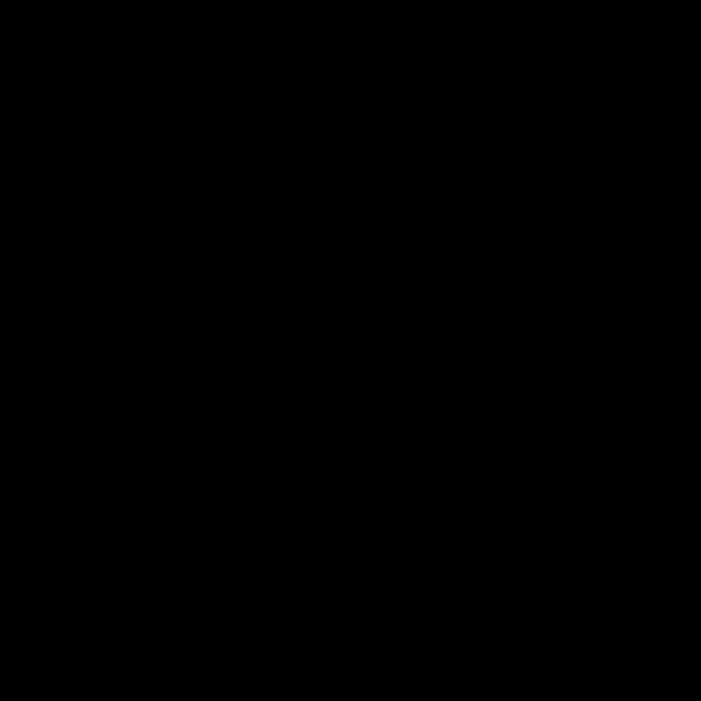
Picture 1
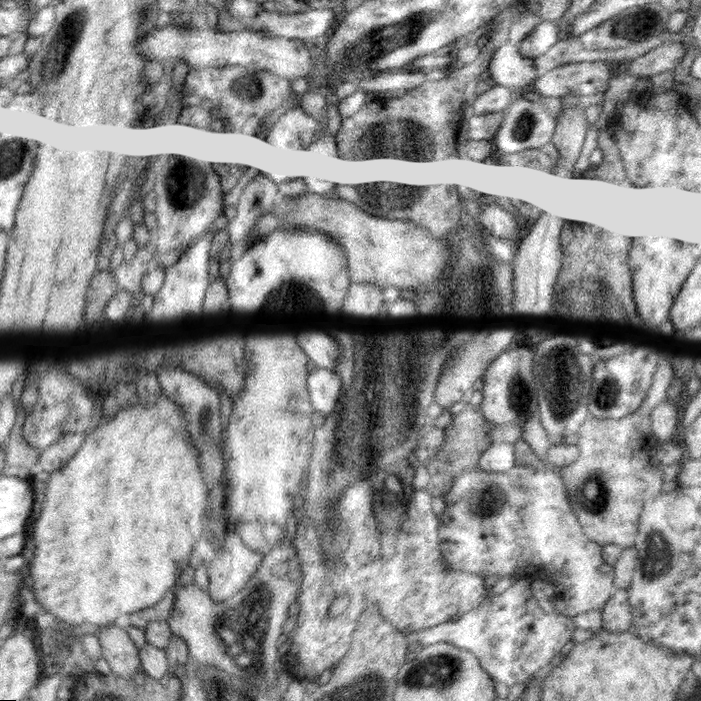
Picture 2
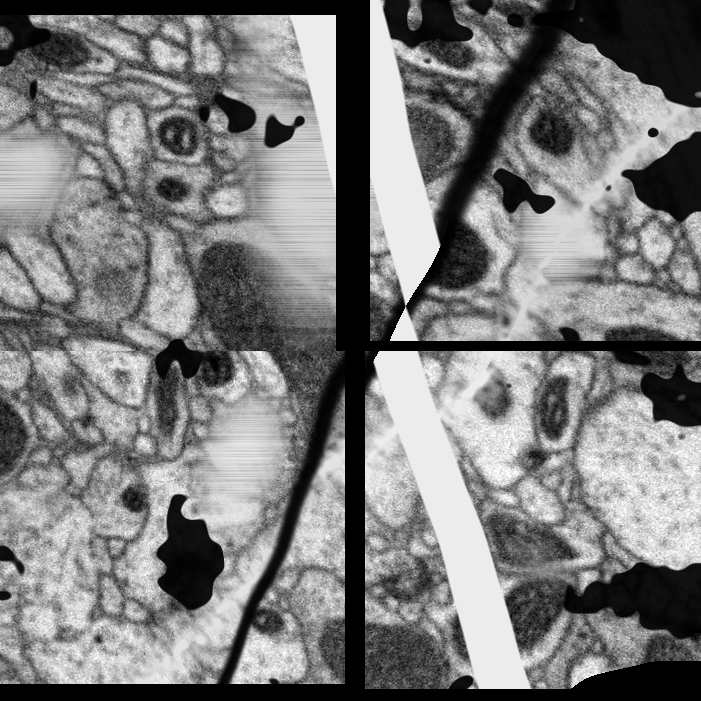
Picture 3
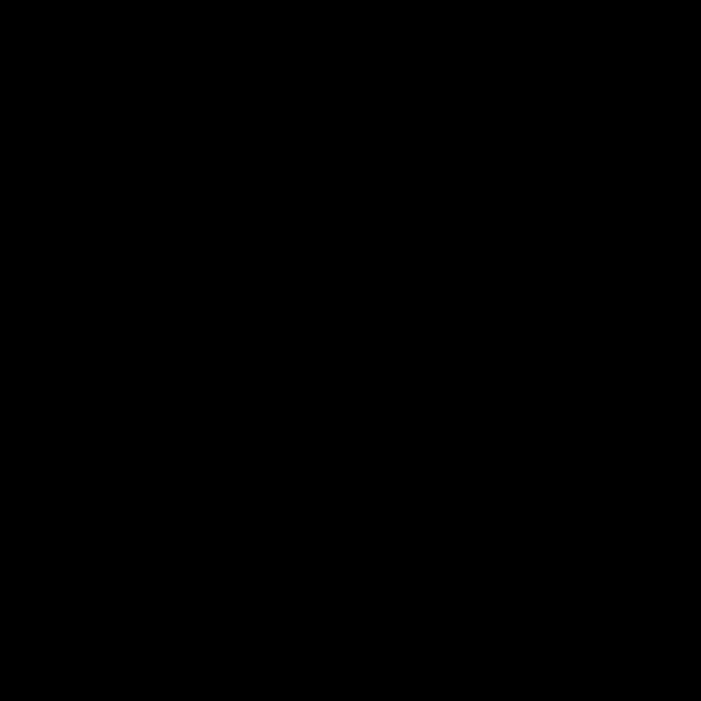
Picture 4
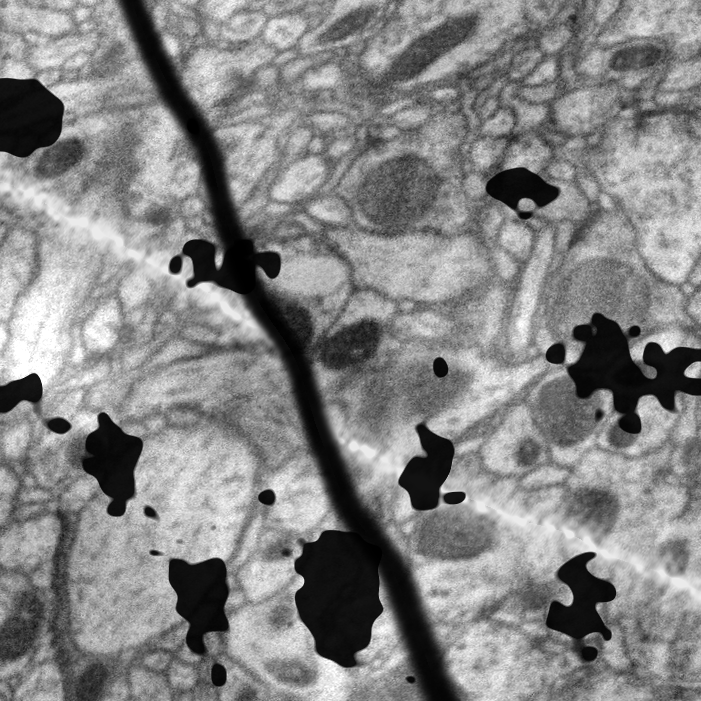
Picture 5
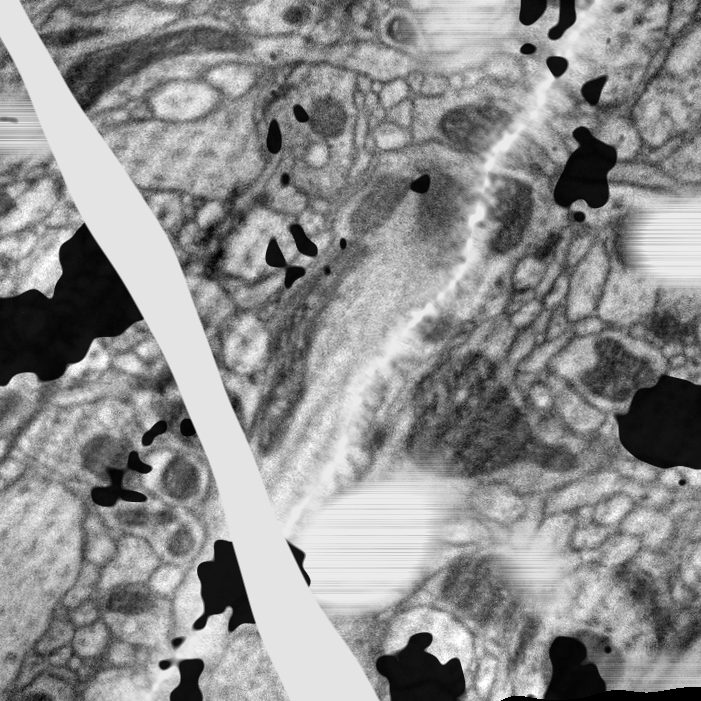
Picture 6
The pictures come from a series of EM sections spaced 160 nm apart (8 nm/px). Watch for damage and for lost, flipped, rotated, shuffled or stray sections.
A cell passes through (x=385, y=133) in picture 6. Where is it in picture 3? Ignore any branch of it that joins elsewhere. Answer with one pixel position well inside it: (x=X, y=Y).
(x=228, y=201)

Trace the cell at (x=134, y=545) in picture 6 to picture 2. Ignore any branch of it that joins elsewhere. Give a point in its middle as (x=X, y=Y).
(x=233, y=565)

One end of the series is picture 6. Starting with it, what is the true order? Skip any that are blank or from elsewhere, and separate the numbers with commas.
6, 3, 2, 5

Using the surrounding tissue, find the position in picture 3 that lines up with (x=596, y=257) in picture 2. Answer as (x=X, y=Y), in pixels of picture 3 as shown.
(x=100, y=234)

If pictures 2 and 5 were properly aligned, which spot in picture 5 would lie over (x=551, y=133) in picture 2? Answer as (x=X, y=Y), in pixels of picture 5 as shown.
(x=550, y=165)

